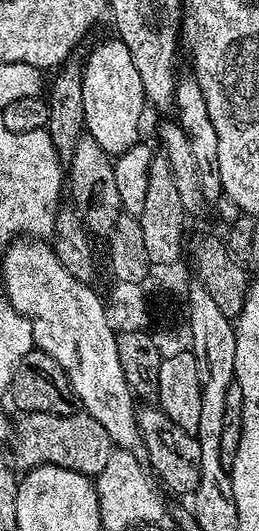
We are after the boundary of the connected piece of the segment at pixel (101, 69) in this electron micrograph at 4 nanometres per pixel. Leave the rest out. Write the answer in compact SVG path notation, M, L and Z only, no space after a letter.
M118 38L104 40L88 56L88 61L82 64L84 77L82 78L82 106L84 107L84 126L87 135L102 146L108 155L115 158L121 152L130 150L141 139L140 115L146 109L144 91L142 90L142 78L138 78L138 69L134 66L134 58L130 58L130 50Z

